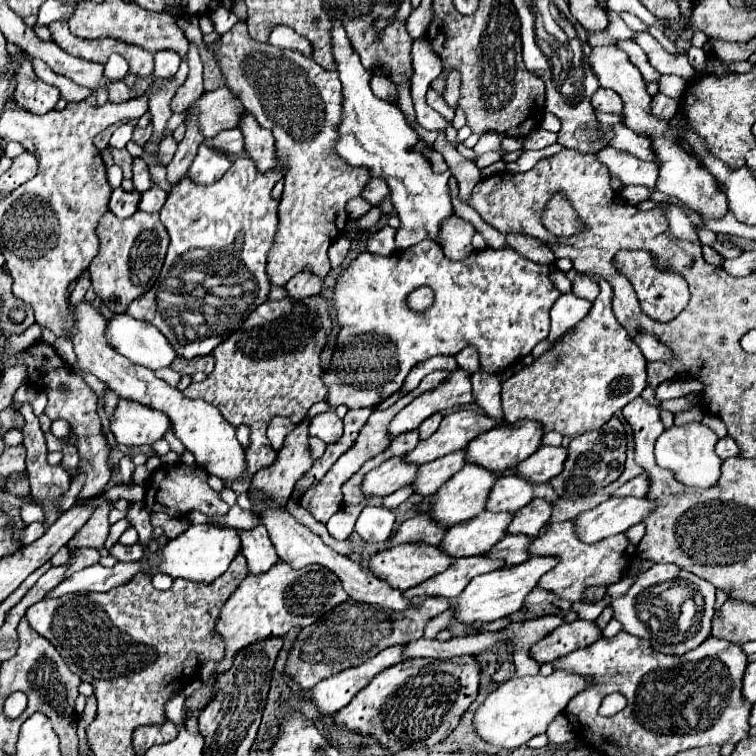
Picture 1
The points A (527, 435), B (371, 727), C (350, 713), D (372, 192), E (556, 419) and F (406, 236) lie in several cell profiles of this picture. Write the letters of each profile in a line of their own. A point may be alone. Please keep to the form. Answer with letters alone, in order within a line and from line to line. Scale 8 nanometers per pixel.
A
B C
D
E
F

